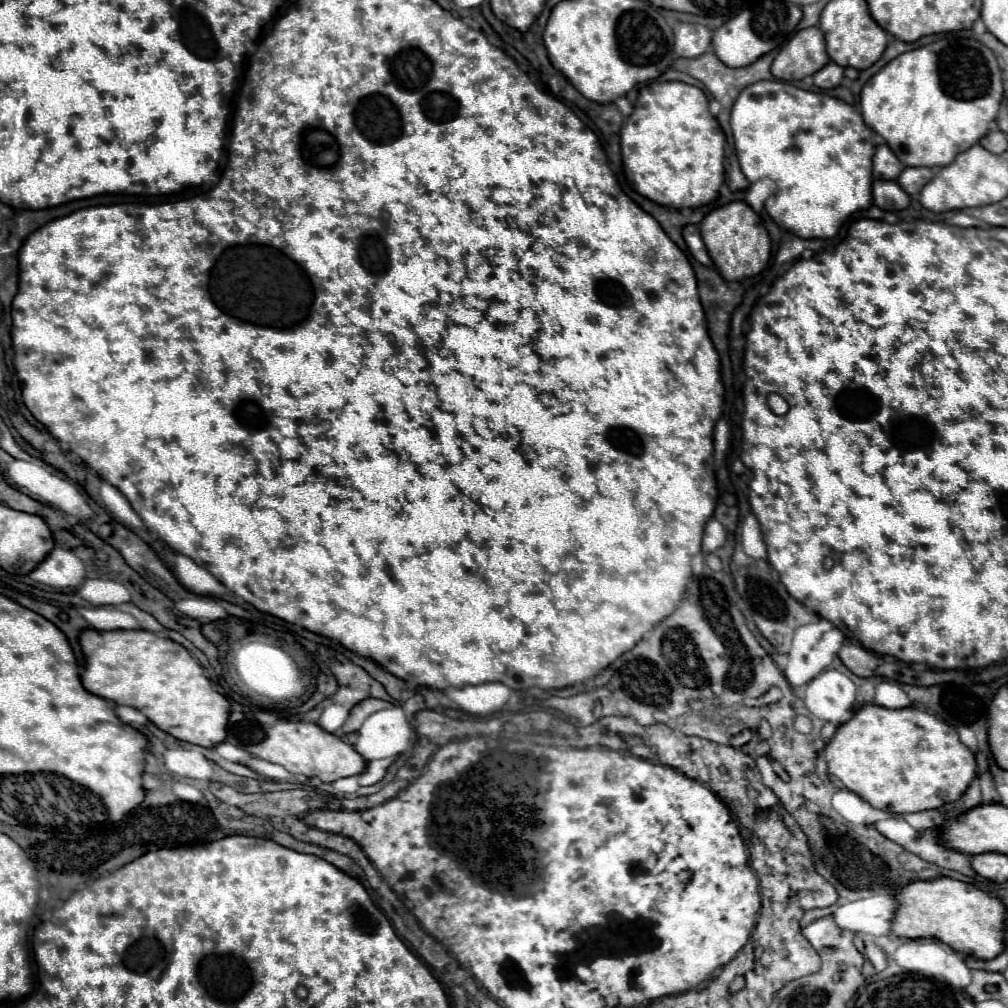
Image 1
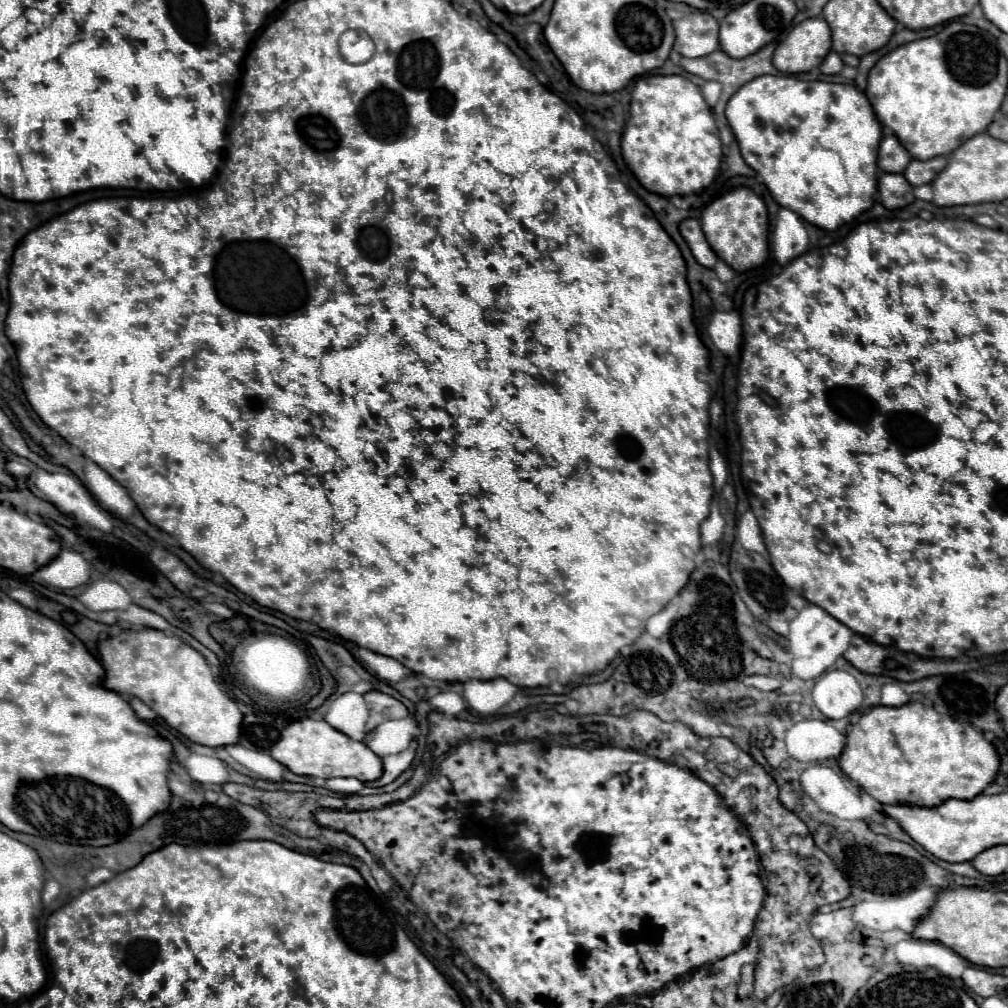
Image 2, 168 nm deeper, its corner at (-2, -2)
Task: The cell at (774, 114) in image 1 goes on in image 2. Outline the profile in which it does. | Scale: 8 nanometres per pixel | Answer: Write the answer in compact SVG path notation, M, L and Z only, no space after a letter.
M763 75L763 77L755 77L755 81L749 81L747 85L743 85L743 89L739 89L739 93L735 93L735 97L731 97L731 101L727 103L725 113L727 113L727 121L733 129L733 133L737 137L743 159L765 179L767 189L771 191L773 199L781 207L795 211L805 221L809 221L821 229L827 229L827 231L839 229L841 225L853 221L857 215L861 215L863 211L869 211L873 207L875 193L877 193L877 151L879 151L879 141L881 141L883 131L881 131L879 119L875 117L875 111L871 109L871 103L867 101L867 95L861 89L857 89L855 85L827 83L827 81L803 81L793 75Z

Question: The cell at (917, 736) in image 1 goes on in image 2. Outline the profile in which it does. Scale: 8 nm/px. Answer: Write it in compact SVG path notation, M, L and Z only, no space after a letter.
M909 701L901 707L873 707L863 713L857 723L849 727L847 745L839 757L841 769L859 787L883 805L917 805L935 807L947 799L971 799L983 793L983 789L995 781L999 771L999 755L995 745L967 723L955 721L937 713L933 707Z

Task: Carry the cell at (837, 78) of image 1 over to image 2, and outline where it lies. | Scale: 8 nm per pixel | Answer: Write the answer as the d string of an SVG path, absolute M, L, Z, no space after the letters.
M831 51L831 53L823 59L823 63L821 63L821 73L825 73L825 75L835 75L835 73L839 73L841 69L843 69L843 61L841 61L839 53L835 53L835 51Z

